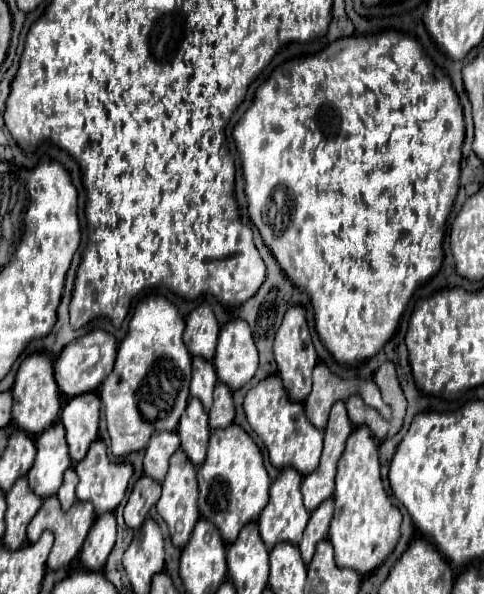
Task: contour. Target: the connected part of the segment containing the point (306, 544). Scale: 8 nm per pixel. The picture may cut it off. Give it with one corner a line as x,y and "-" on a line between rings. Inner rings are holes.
327,498
325,502
321,502
313,512
311,512
311,518
309,518
309,524
305,528
305,534
303,534
303,540
299,544
299,550
301,550
301,556
303,556
303,562
309,564
313,554
315,554
315,544
323,538
327,538
327,530
329,530
329,522
333,518
333,498

